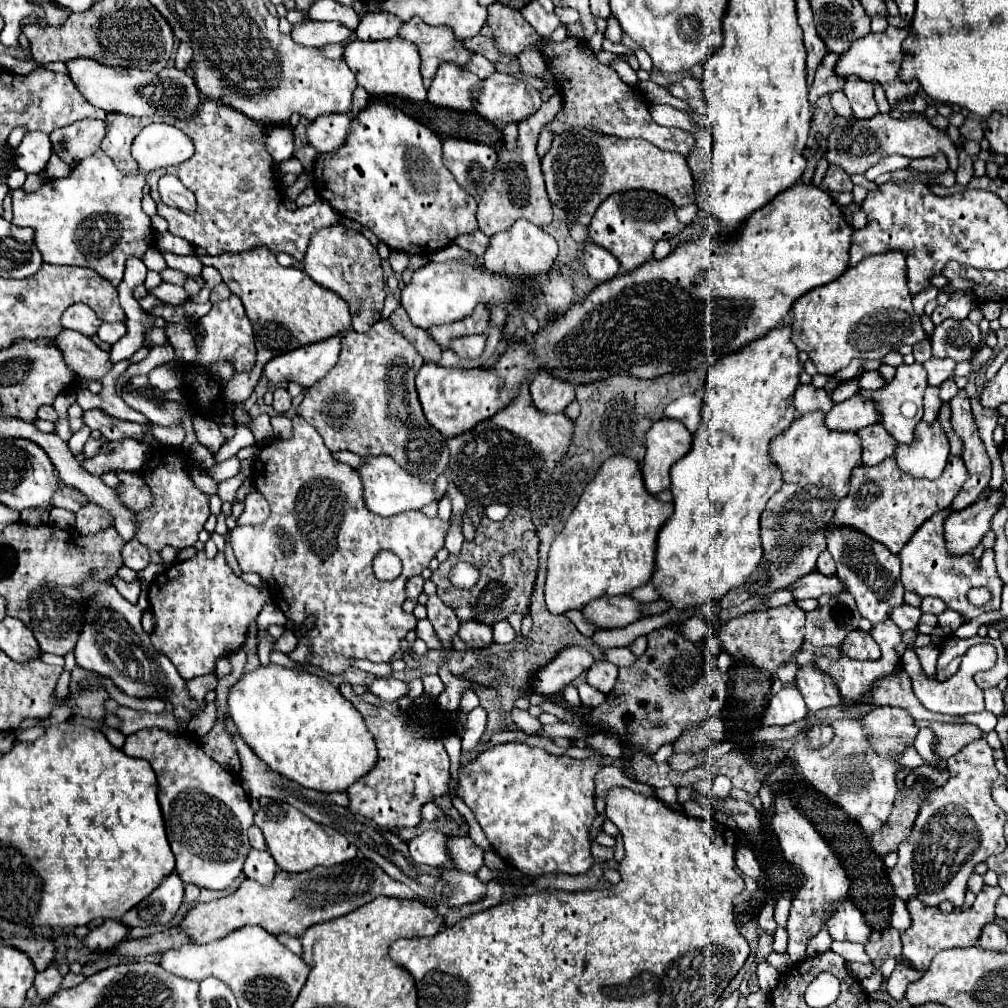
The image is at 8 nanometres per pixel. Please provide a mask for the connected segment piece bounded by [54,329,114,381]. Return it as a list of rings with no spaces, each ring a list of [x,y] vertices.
[[[64,329],[56,339],[56,345],[62,349],[66,363],[70,369],[78,373],[78,377],[88,381],[102,381],[102,377],[114,367],[110,355],[92,343],[90,337]]]

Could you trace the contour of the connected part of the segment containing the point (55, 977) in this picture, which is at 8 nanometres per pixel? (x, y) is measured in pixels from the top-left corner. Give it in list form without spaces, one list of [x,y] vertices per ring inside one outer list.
[[[50,965],[46,971],[38,973],[36,981],[34,981],[38,997],[42,1001],[46,1001],[50,995],[54,995],[60,989],[60,985],[62,985],[62,975],[60,975],[60,971],[54,965]]]

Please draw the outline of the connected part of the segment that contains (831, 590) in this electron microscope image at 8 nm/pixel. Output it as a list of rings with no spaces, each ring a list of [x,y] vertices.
[[[818,571],[808,573],[806,577],[802,577],[802,581],[796,581],[794,585],[790,585],[790,589],[786,589],[794,595],[796,601],[800,599],[818,599],[820,595],[838,595],[840,591],[844,591],[842,583],[838,581],[838,577],[826,577]]]

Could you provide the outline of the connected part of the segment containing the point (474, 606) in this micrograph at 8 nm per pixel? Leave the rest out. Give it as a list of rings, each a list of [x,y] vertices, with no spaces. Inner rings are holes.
[[[514,507],[504,521],[492,521],[486,517],[484,509],[480,513],[480,525],[476,527],[476,537],[472,541],[464,541],[460,557],[450,555],[446,561],[432,571],[432,581],[438,587],[438,597],[464,621],[474,619],[480,623],[494,625],[496,621],[506,619],[510,613],[526,613],[530,605],[532,587],[538,573],[538,533],[532,523],[532,515],[524,507]],[[464,559],[478,567],[480,581],[476,587],[462,591],[450,585],[448,571],[452,563]]]

